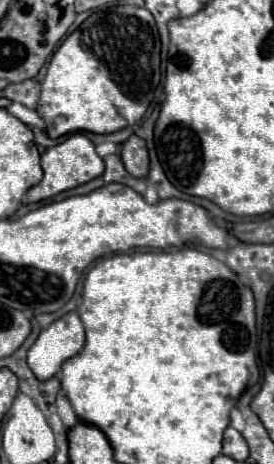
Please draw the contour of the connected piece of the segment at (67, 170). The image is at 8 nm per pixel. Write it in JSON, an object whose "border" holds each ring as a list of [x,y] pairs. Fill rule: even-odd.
{"border":[[[73,133],[69,135],[63,143],[47,149],[43,155],[41,155],[41,167],[43,167],[43,179],[41,183],[37,183],[35,187],[29,189],[27,193],[27,201],[29,203],[37,203],[37,201],[45,201],[57,193],[63,193],[63,191],[69,191],[77,185],[83,185],[95,177],[99,177],[103,171],[105,171],[105,165],[103,165],[103,159],[95,153],[95,145],[91,143],[89,137],[85,137],[83,133]]]}

